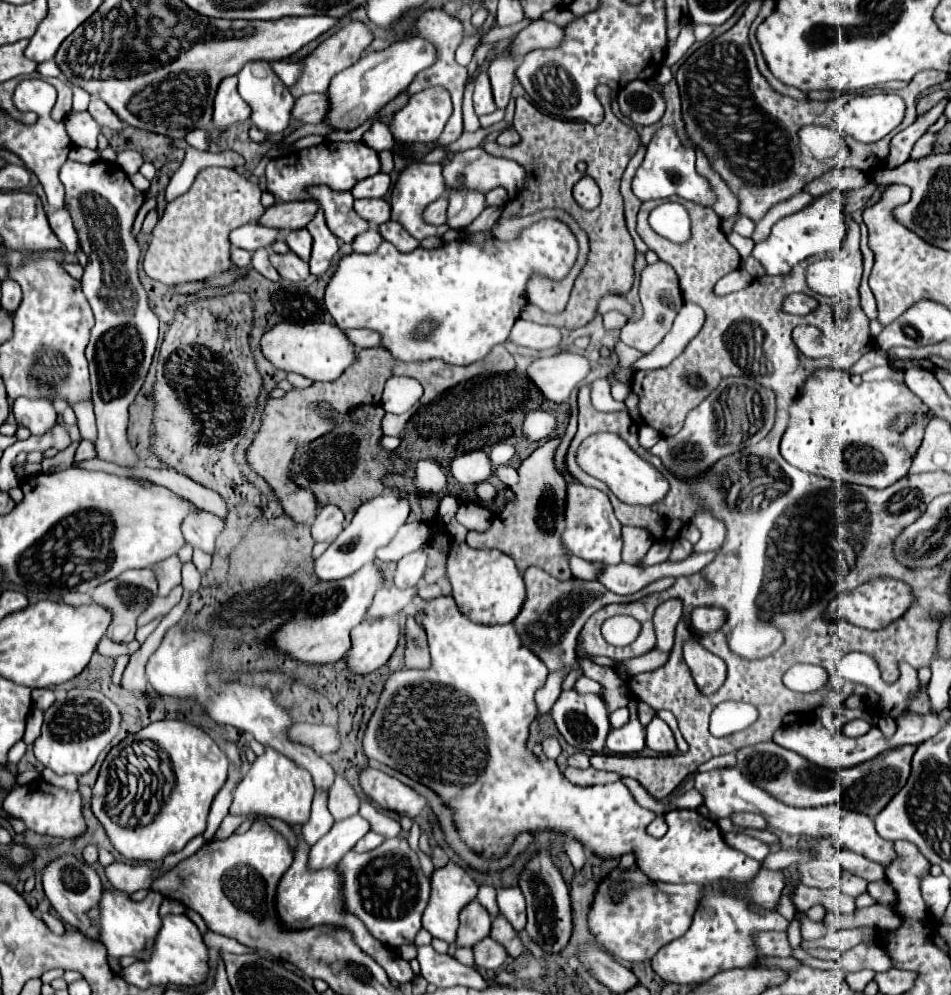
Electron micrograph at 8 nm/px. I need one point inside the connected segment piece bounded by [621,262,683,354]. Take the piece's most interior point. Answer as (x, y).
(660, 295)

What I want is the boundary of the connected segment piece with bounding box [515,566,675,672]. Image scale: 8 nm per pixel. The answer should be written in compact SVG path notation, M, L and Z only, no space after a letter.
M527 568L525 570L525 584L527 584L527 600L523 604L523 610L515 618L517 632L521 634L523 644L527 644L553 672L555 668L563 668L565 664L575 662L575 634L579 634L585 620L599 608L607 604L625 604L635 602L643 596L662 592L672 586L675 582L673 577L664 577L647 585L631 595L619 596L611 590L607 590L601 582L587 582L579 578L569 580L555 580L551 574L539 570L539 568Z

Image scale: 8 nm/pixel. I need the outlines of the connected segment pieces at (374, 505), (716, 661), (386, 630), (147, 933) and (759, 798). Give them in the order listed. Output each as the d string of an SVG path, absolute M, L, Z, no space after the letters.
M387 490L381 496L375 496L365 504L361 504L351 524L347 524L345 530L337 536L337 540L323 552L323 556L315 560L315 574L319 576L319 580L341 580L355 574L365 564L373 562L375 552L393 540L399 528L407 522L409 514L411 514L409 500L393 490Z
M689 640L685 644L683 656L685 656L687 666L693 670L693 680L701 694L713 694L723 686L727 668L719 656L707 652L695 640Z
M367 618L351 632L351 654L347 664L355 674L369 674L381 668L395 652L401 638L397 618Z
M103 890L101 900L99 900L99 940L105 944L107 954L109 956L127 956L129 952L149 952L151 942L161 926L161 918L159 918L159 904L163 902L163 894L149 890L147 898L141 902L131 900L127 894L119 892L119 890Z
M717 768L711 772L697 774L695 776L695 788L703 796L705 806L709 808L709 812L713 816L729 818L731 814L737 814L737 812L755 812L755 814L761 814L769 822L771 828L783 830L787 834L807 834L813 838L833 838L841 846L845 846L845 848L849 848L849 850L853 850L853 852L857 852L857 854L861 854L873 862L879 862L883 868L887 868L887 864L891 864L891 860L895 860L893 842L887 842L887 840L877 836L875 824L869 816L843 810L837 804L821 806L821 808L787 806L787 804L779 802L777 798L773 798L769 792L751 784L743 776L743 772L739 772L739 768Z

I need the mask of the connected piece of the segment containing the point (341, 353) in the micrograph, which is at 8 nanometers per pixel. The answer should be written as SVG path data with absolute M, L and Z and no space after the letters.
M277 324L261 338L261 350L275 368L285 372L297 372L315 382L337 380L351 364L355 364L357 348L351 344L349 336L337 324Z

